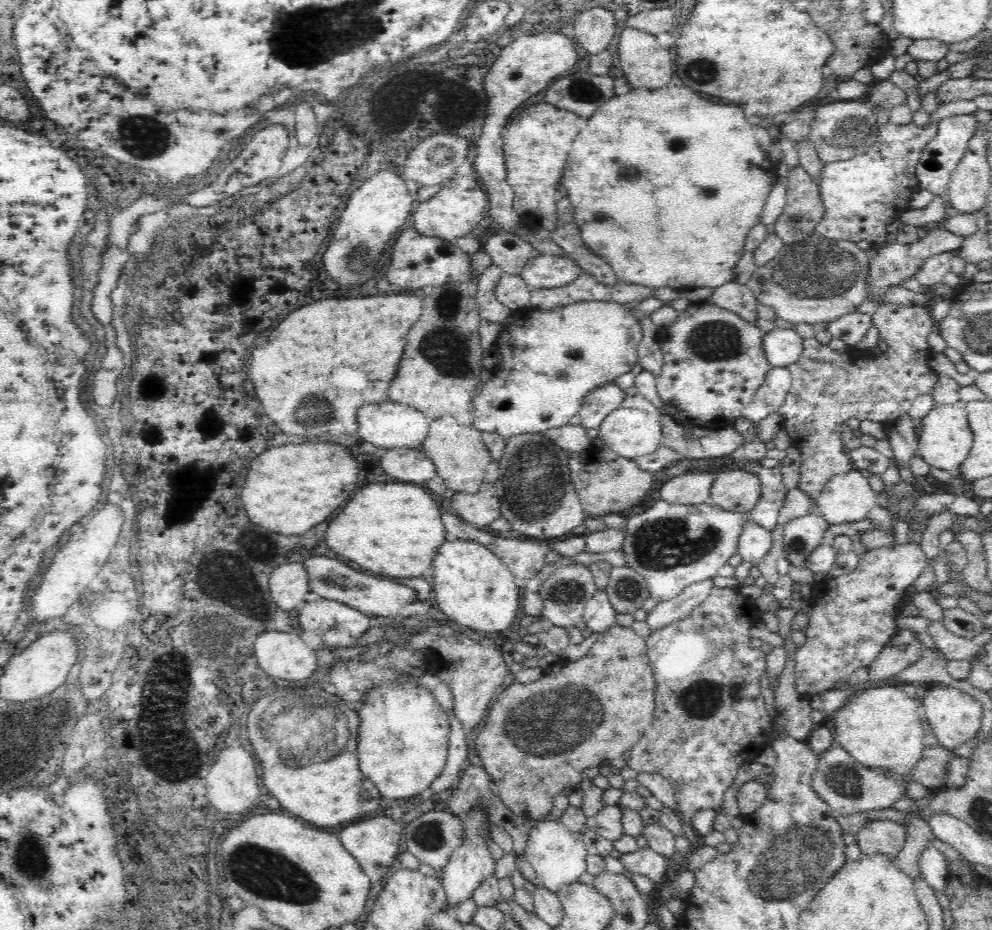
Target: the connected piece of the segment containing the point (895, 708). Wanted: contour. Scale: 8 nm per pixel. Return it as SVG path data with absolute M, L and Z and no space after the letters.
M867 686L856 692L835 712L834 742L868 768L883 768L890 774L910 781L910 774L926 748L922 738L929 729L922 717L922 706L916 699L895 686Z

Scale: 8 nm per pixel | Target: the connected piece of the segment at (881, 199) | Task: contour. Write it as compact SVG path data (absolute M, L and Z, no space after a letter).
M973 99L954 100L954 102L939 104L934 115L930 115L932 123L928 127L920 127L914 123L914 120L911 124L906 125L896 125L888 121L884 126L878 128L878 140L868 151L853 156L847 161L837 160L824 163L819 187L825 213L815 228L816 233L832 240L846 240L854 243L867 240L875 246L884 244L887 238L886 221L888 218L896 219L906 211L909 208L910 196L920 190L916 166L920 160L921 151L936 136L939 123L947 117L971 114L976 110L976 102Z

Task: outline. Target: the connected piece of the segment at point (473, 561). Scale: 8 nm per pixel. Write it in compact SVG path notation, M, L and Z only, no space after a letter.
M446 540L435 552L432 568L432 588L436 594L434 600L439 605L440 612L448 616L452 622L480 632L500 632L501 634L505 633L504 630L511 624L517 625L516 616L520 608L523 608L518 589L520 583L502 562L502 559L486 546L468 540L454 540L454 542Z

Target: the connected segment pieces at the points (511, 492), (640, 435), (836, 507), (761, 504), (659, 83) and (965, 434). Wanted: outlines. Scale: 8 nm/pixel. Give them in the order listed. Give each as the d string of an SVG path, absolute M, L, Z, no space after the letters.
M542 432L507 437L504 450L496 488L501 496L501 518L508 522L514 533L551 542L583 524L584 509L572 483L568 453L545 438Z
M640 393L634 396L628 396L628 398L633 397L633 400L628 402L632 403L632 408L625 408L621 406L616 410L610 412L608 416L602 421L599 426L599 435L601 443L605 444L610 450L612 450L616 455L622 456L627 459L633 459L638 456L646 456L646 454L652 454L656 452L656 449L661 446L662 440L662 425L659 423L660 409L658 402L655 399L646 399Z
M860 470L830 478L817 498L817 512L830 526L866 519L877 504L877 495Z
M760 461L742 463L740 469L758 476L762 483L761 500L758 500L756 507L750 511L751 520L770 532L776 530L780 509L788 494L786 486L782 483L785 469L780 466L765 468Z
M624 28L618 42L619 67L628 87L668 87L674 67L670 52L660 47L656 36L636 28Z
M958 401L947 405L933 406L921 418L921 432L919 434L919 456L930 466L940 470L957 471L966 457L970 456L973 432L969 425L966 401Z

